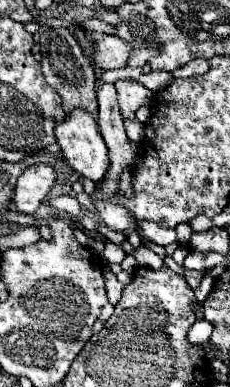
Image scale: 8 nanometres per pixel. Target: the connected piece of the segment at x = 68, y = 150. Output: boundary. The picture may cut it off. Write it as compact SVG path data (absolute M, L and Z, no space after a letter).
M72 110L60 126L56 126L56 140L68 164L84 178L94 182L104 180L110 166L108 148L92 114L84 110Z

